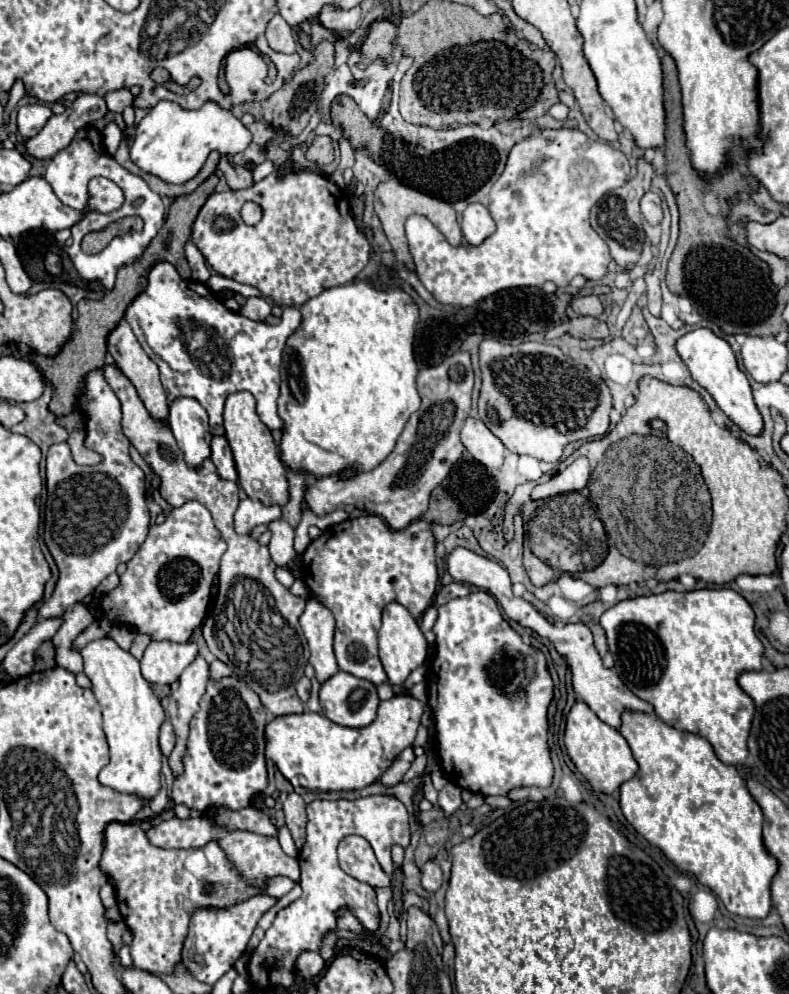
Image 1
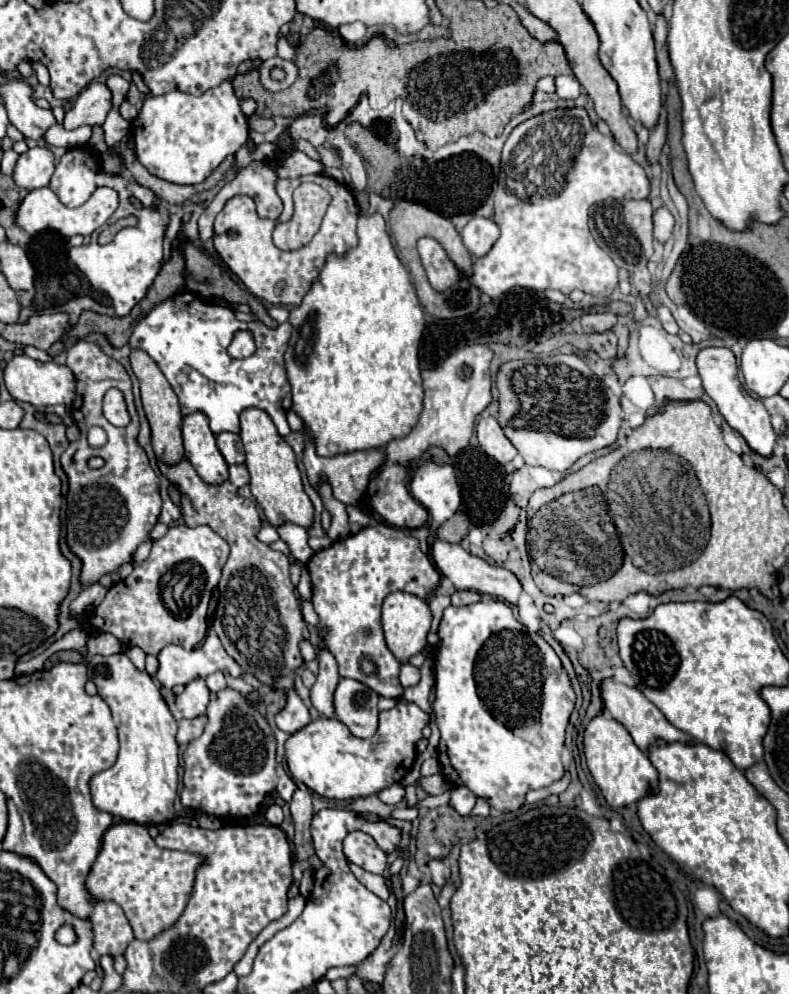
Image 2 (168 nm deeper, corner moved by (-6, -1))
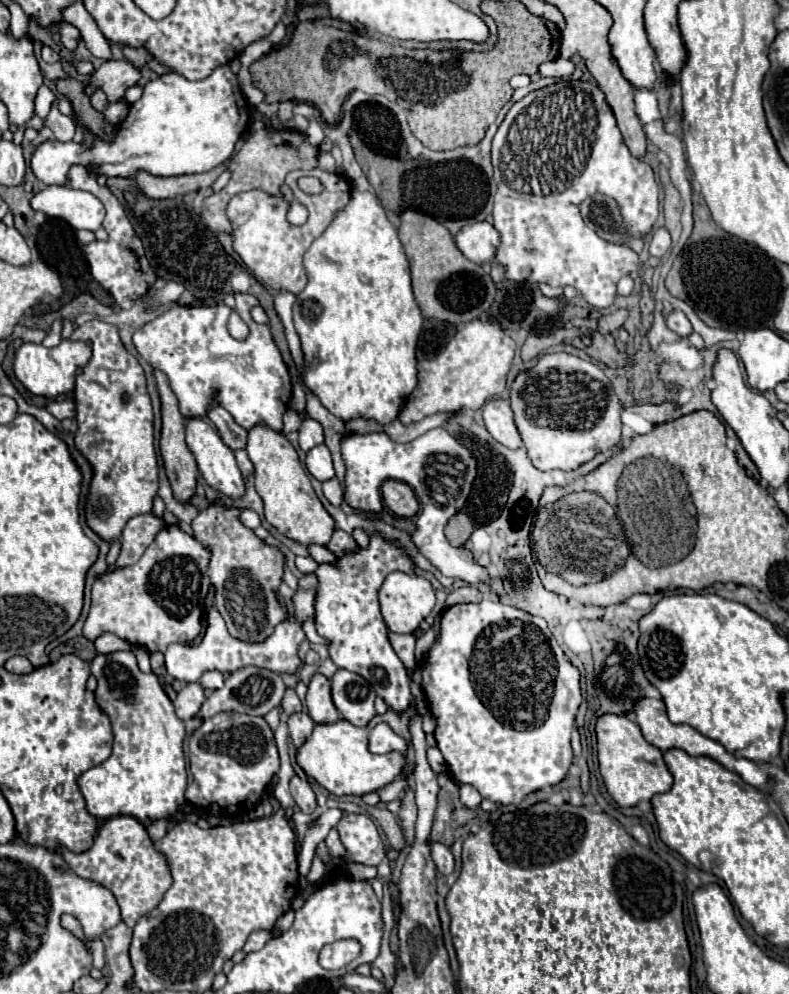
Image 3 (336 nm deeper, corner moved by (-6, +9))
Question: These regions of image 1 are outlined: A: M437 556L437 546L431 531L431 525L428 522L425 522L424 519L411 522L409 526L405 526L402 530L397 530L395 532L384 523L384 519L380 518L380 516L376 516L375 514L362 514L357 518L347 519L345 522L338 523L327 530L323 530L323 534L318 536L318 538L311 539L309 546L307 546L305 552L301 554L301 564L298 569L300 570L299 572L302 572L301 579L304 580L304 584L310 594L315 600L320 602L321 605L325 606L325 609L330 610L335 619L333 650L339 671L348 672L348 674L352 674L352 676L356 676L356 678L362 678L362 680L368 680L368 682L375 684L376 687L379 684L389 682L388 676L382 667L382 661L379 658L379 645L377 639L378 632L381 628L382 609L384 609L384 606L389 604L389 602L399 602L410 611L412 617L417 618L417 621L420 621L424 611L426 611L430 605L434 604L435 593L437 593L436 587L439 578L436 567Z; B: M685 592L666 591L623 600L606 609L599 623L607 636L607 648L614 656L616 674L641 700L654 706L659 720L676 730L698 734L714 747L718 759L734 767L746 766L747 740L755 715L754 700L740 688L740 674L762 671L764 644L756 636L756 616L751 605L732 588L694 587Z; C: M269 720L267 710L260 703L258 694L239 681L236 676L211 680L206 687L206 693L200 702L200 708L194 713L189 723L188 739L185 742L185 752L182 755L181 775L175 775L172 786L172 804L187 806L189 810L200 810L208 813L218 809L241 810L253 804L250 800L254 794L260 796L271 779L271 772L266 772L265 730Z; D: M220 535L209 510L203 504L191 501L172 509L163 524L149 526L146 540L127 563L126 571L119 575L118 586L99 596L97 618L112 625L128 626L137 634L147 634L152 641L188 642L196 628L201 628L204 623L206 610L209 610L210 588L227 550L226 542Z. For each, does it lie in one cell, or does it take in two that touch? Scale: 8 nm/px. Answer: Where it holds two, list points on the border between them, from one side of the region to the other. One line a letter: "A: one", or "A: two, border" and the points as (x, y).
A: one
B: one
C: one
D: one

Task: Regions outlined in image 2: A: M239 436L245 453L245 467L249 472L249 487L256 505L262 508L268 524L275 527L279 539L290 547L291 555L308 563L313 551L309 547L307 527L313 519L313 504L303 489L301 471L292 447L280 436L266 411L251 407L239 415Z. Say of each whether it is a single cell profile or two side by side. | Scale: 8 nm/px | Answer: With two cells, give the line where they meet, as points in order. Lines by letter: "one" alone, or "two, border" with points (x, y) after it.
A: two, border (275, 527), (281, 522), (288, 521), (306, 528)

